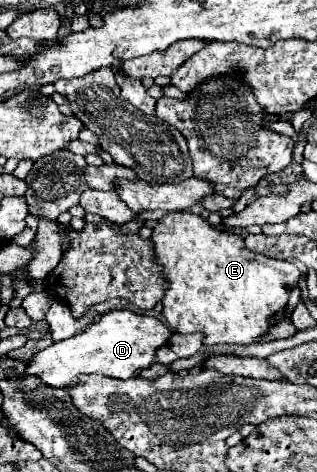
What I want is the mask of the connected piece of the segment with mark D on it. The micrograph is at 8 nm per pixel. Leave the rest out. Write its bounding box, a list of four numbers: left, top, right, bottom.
[26,309,172,389]

